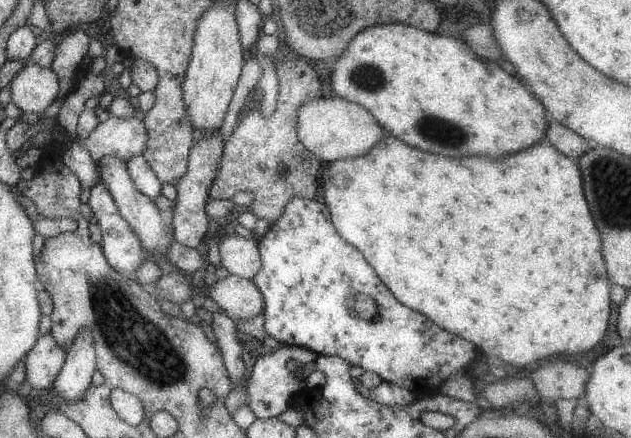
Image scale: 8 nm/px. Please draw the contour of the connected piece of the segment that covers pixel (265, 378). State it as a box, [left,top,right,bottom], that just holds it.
[246,349,305,418]

